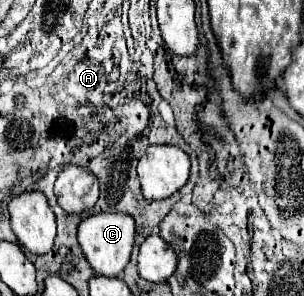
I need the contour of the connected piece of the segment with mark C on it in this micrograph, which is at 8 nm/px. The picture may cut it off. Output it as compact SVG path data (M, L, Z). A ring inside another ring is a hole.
M92 214L78 226L78 242L96 274L118 278L130 262L134 248L134 220L128 214Z

